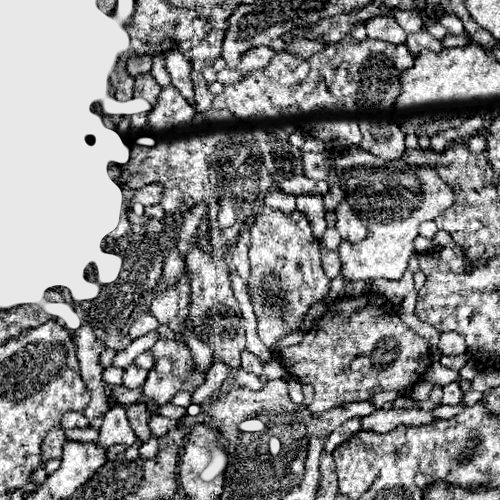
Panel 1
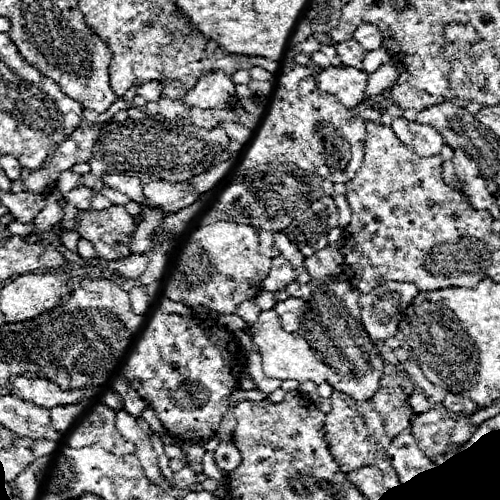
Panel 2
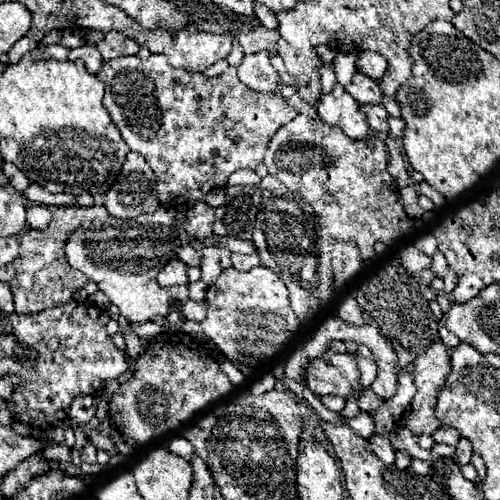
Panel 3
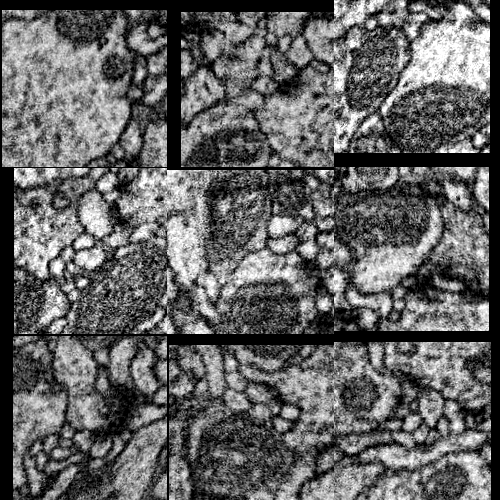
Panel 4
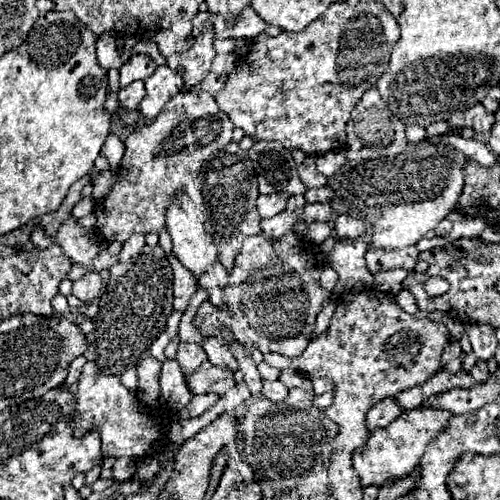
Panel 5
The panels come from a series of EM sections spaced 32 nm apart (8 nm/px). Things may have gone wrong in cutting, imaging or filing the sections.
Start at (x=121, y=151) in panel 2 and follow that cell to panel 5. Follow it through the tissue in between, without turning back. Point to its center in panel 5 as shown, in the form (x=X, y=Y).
(x=135, y=309)

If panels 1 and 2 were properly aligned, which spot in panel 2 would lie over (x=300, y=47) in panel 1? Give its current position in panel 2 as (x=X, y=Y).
(x=457, y=175)

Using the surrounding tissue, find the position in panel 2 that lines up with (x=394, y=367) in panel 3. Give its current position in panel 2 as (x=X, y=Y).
(x=93, y=180)

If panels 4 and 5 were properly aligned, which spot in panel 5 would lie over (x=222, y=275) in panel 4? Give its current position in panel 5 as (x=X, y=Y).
(x=228, y=267)

